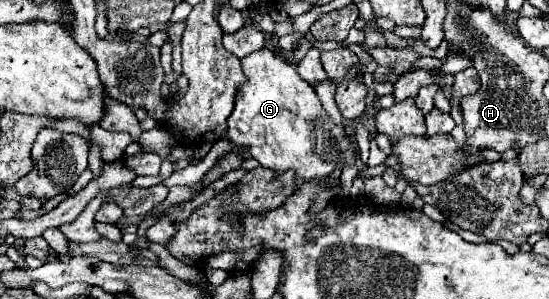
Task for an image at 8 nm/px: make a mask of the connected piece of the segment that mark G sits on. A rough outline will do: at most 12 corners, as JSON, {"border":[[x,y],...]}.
{"border":[[245,58],[229,140],[297,184],[355,164],[311,84]]}

